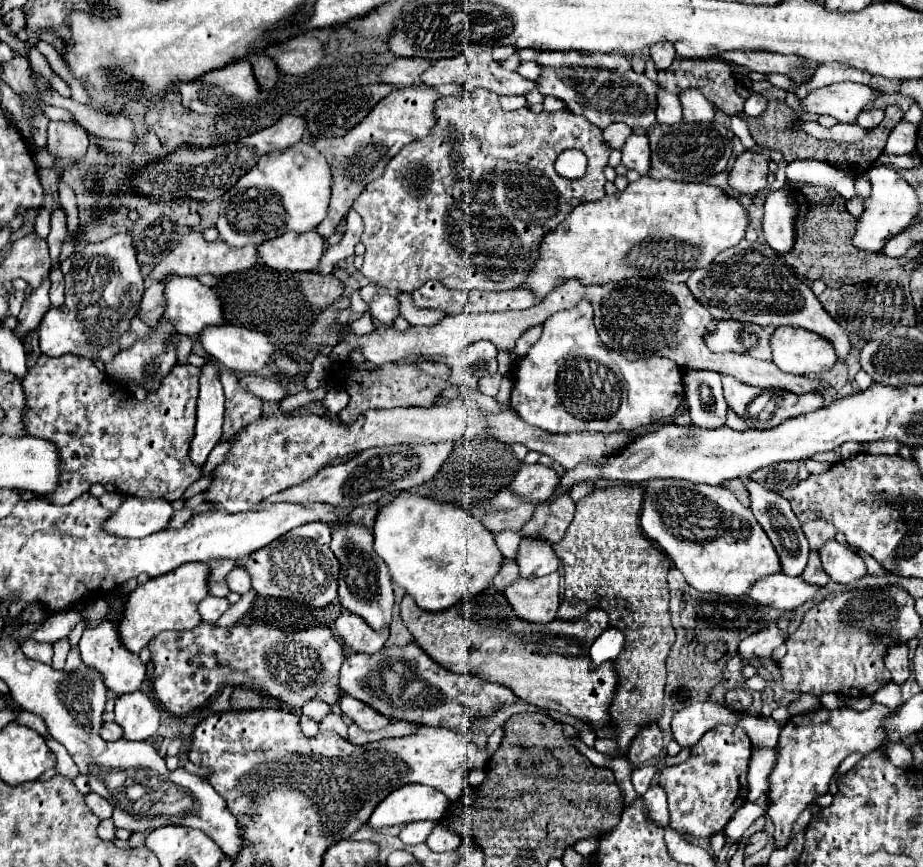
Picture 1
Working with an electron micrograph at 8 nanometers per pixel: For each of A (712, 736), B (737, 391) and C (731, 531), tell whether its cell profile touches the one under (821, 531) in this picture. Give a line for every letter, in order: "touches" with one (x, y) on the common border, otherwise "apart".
A: apart
B: apart
C: apart

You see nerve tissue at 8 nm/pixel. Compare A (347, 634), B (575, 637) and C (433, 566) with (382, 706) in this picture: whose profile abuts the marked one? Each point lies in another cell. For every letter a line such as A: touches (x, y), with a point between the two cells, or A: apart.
A: touches (364, 653)
B: touches (463, 673)
C: apart

